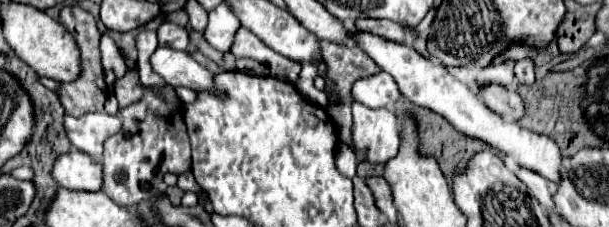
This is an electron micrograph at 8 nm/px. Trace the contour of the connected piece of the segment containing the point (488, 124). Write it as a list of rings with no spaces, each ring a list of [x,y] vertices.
[[[353,33],[355,43],[385,71],[389,73],[395,83],[399,85],[399,91],[413,101],[419,107],[431,109],[433,113],[443,115],[451,125],[473,139],[479,139],[495,149],[499,149],[505,166],[516,175],[518,168],[531,169],[545,179],[551,179],[553,183],[559,183],[561,171],[563,171],[563,155],[559,151],[559,145],[553,143],[547,135],[539,135],[533,131],[527,131],[519,127],[515,121],[505,121],[499,115],[495,115],[465,83],[457,81],[443,65],[433,65],[429,59],[421,57],[413,47],[387,41],[383,37],[371,35],[371,33]]]

